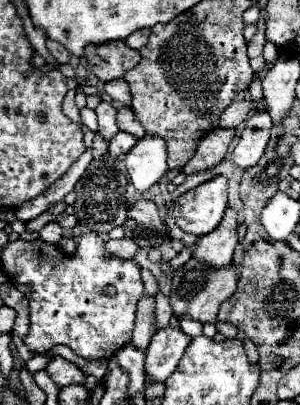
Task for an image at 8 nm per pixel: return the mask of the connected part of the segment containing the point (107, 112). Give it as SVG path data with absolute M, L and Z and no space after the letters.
M100 102L98 108L96 108L96 114L98 114L98 130L96 130L96 134L102 140L110 142L120 132L118 122L116 122L116 108L110 102Z

